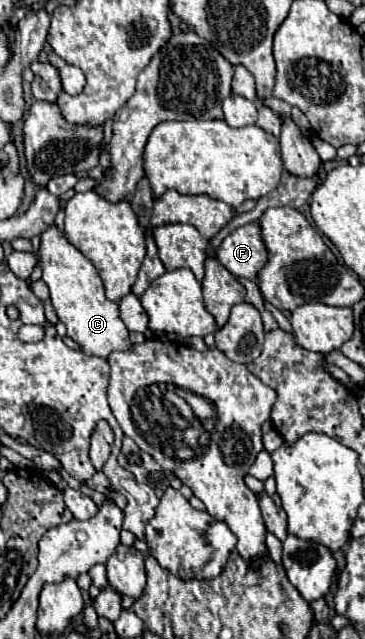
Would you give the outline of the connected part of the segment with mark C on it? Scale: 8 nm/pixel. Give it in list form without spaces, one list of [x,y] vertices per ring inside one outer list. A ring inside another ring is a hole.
[[[50,225],[44,233],[40,233],[40,247],[36,253],[38,267],[42,269],[42,281],[50,289],[50,299],[54,305],[54,311],[58,319],[66,325],[68,337],[74,339],[84,353],[108,357],[110,351],[128,351],[128,329],[118,317],[118,303],[110,301],[104,295],[102,279],[98,277],[96,267],[92,261],[74,247],[62,229],[56,225]]]

